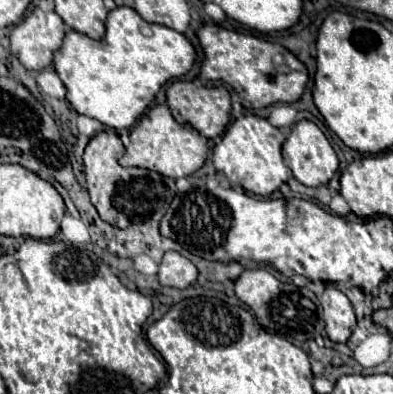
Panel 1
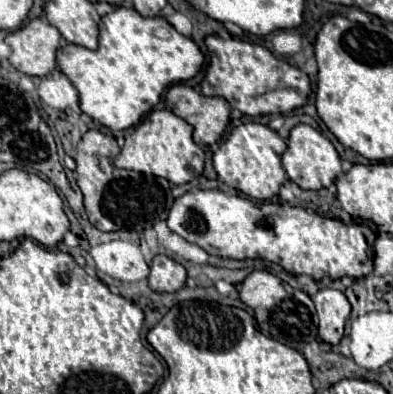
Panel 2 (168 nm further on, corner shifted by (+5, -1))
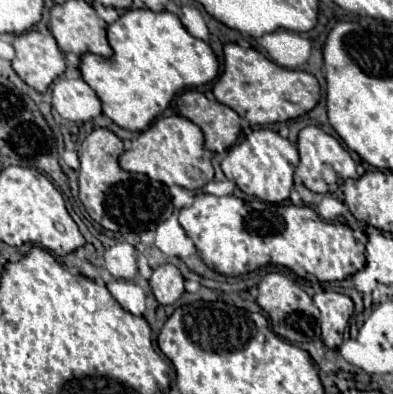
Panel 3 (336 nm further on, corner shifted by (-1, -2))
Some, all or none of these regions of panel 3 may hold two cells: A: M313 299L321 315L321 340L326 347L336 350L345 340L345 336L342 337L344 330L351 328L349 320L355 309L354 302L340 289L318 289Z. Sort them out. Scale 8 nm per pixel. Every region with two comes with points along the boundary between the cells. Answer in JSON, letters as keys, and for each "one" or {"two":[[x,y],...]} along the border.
{"A":"one"}

